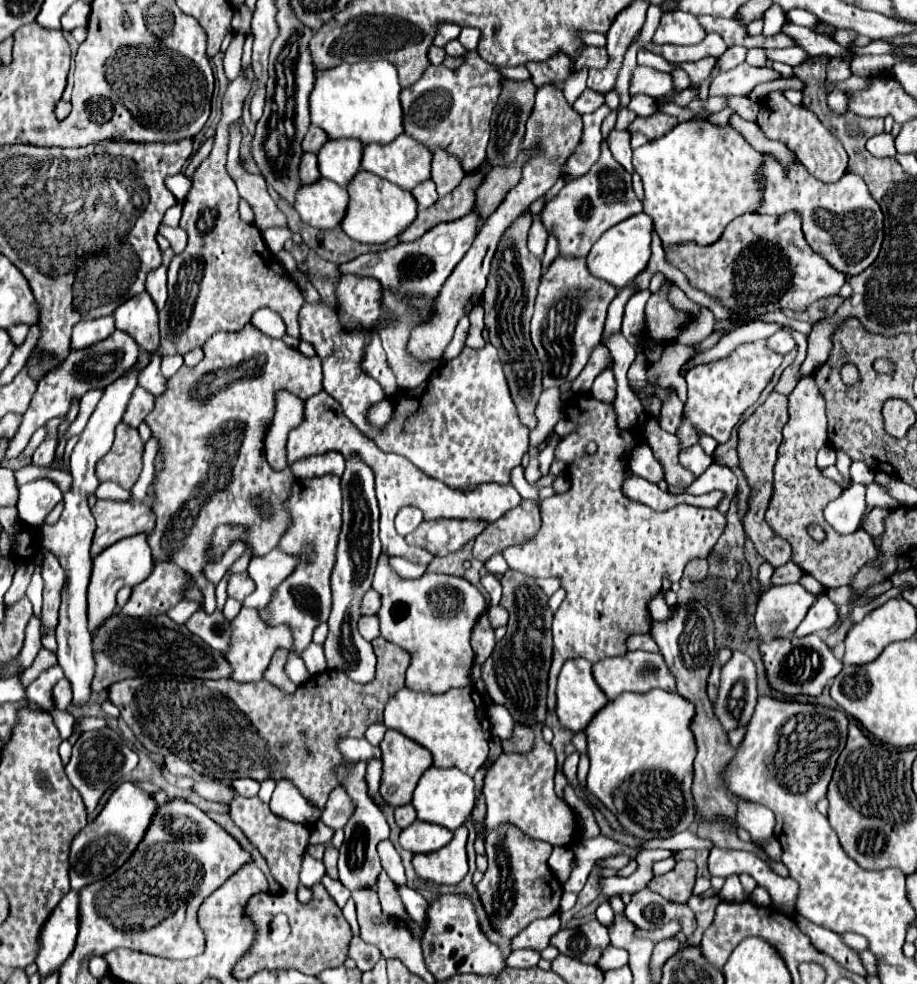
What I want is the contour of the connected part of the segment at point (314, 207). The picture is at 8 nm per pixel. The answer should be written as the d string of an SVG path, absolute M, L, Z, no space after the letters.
M319 179L297 189L293 209L303 223L315 229L333 229L339 225L341 215L345 215L347 201L347 189L337 187L329 179Z

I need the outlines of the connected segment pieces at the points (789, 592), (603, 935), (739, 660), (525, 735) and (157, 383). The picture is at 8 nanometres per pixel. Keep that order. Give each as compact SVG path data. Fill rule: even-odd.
M799 583L769 587L759 597L753 613L757 633L761 633L761 637L789 637L813 605L813 601L815 597L807 593Z
M593 919L577 929L561 929L553 935L551 945L569 957L595 965L603 949L609 945L609 931L597 919Z
M735 651L733 657L721 667L721 683L713 713L725 733L749 723L757 703L755 665L745 655Z
M515 723L513 733L509 739L501 741L503 753L521 753L521 751L529 751L533 747L533 733L527 725L523 723Z
M153 355L151 357L151 363L137 375L137 383L143 387L143 389L147 389L147 391L151 391L153 395L159 395L161 391L165 391L165 377L161 375L161 355Z

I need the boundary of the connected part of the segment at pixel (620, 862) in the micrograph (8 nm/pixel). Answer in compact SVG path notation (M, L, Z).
M615 856L615 857L608 857L597 861L597 864L604 867L604 868L614 868L614 869L621 869L627 865L630 861L630 858L627 856Z

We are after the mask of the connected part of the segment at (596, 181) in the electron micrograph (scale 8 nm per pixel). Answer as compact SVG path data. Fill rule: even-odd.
M601 147L601 155L593 167L569 181L559 195L545 203L543 211L539 213L543 227L549 235L553 235L559 243L559 255L565 257L587 257L593 243L613 225L625 221L631 215L643 211L643 205L635 197L631 175L613 159L609 147Z

